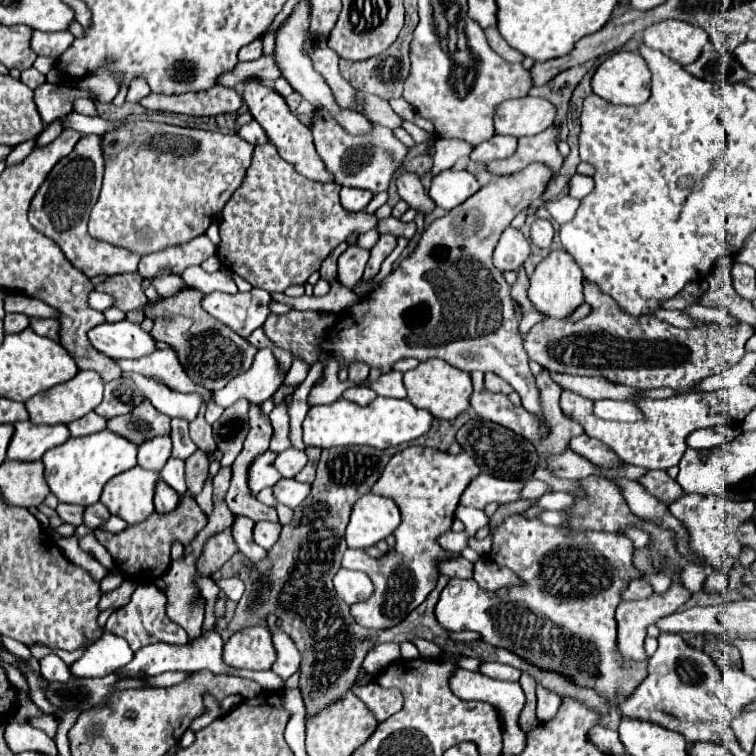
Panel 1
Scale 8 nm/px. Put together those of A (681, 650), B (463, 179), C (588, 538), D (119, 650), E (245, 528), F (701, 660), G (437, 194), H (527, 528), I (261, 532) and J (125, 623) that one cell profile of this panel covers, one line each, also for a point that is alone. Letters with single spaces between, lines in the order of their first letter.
A F
B G
C H
D
E
I
J

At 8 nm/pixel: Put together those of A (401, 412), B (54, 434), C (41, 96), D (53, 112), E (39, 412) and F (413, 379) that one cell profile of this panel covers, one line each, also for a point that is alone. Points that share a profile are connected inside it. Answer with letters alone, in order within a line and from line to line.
A
B
C D
E
F

